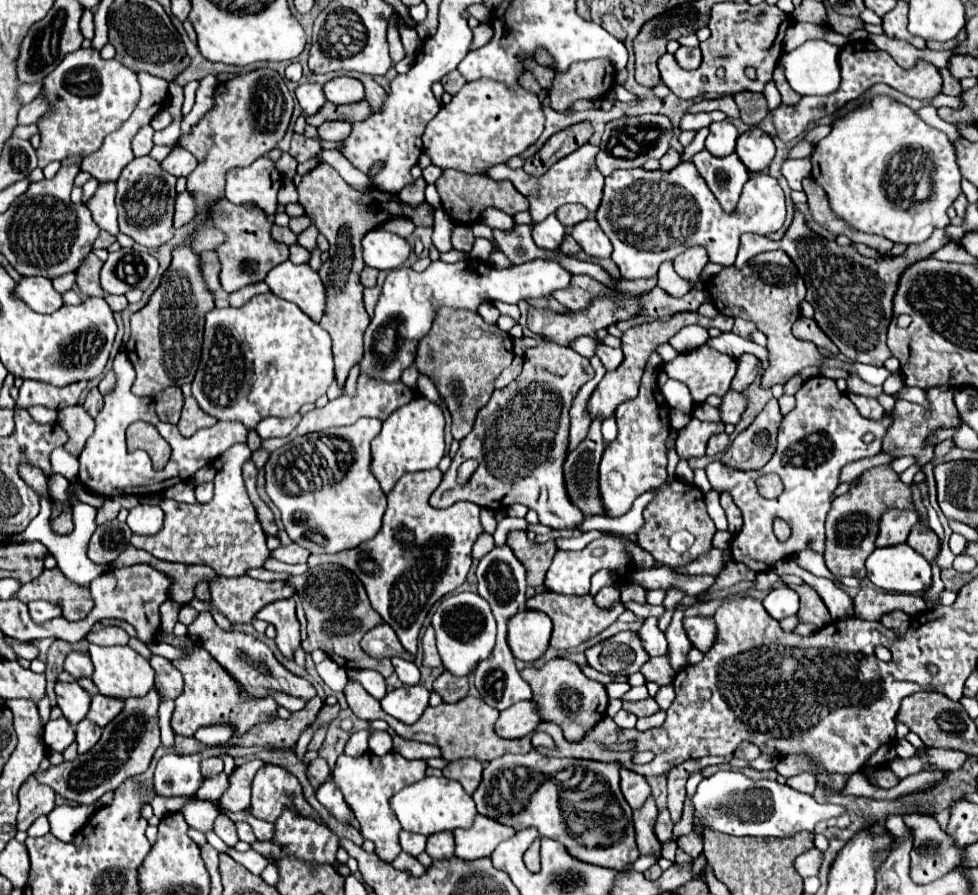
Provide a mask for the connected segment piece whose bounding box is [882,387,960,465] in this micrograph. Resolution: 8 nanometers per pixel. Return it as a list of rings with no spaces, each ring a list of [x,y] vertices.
[[[934,387],[934,389],[926,389],[926,395],[928,395],[930,407],[922,407],[922,405],[908,403],[908,401],[896,401],[894,423],[890,425],[890,429],[888,429],[886,437],[884,437],[884,445],[882,445],[884,453],[890,453],[892,457],[910,455],[910,457],[916,459],[916,465],[926,465],[934,457],[934,445],[928,441],[930,433],[934,433],[940,427],[956,429],[960,425],[958,409],[954,405],[954,389]]]

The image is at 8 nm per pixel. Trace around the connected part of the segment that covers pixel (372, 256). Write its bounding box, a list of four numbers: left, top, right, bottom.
[362,229,410,269]

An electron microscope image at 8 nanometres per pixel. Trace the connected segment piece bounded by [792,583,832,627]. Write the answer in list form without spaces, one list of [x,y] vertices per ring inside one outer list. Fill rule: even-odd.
[[[806,583],[800,587],[792,585],[792,589],[800,595],[800,619],[802,619],[802,623],[812,623],[816,627],[822,627],[822,625],[832,621],[824,601],[818,597],[818,593],[814,593],[814,589],[810,589]]]

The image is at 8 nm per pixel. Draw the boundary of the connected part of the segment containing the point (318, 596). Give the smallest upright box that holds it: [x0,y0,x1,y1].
[288,565,394,677]

